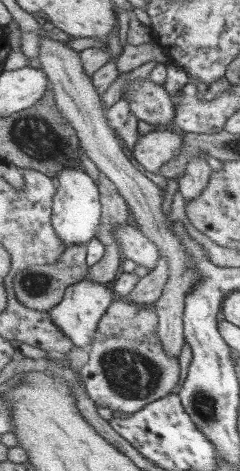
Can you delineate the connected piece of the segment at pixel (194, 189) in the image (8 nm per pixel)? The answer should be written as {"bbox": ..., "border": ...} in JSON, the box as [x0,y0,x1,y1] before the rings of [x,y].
{"bbox":[179,157,214,202],"border":[[[207,157],[192,158],[186,166],[186,173],[179,178],[179,192],[185,202],[199,198],[203,191],[207,191],[210,177],[214,174]]]}

